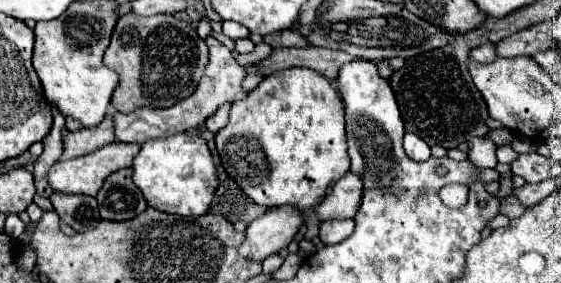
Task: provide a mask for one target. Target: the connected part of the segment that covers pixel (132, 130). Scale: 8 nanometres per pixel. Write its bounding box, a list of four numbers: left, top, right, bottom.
[112,36,246,144]

